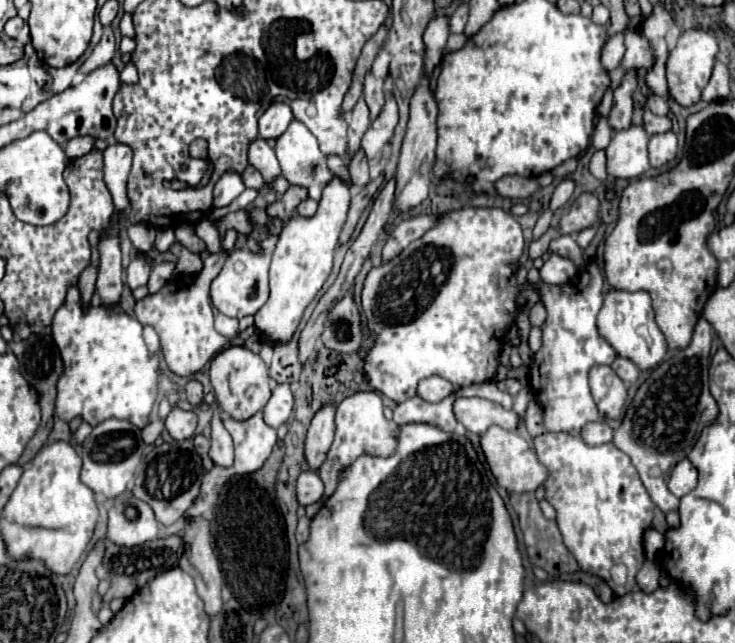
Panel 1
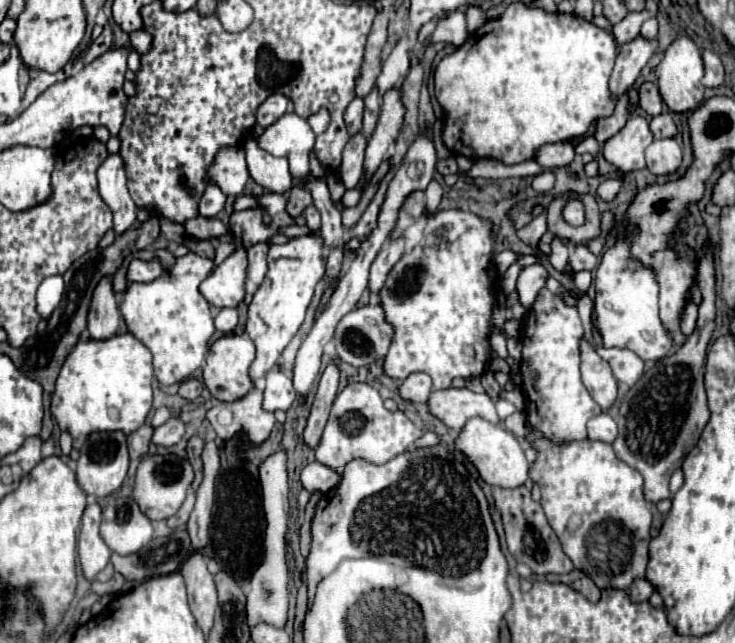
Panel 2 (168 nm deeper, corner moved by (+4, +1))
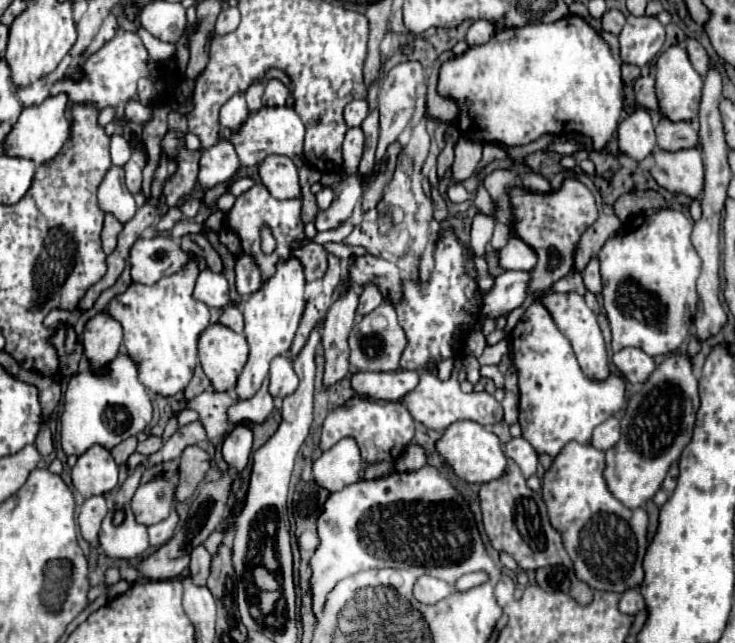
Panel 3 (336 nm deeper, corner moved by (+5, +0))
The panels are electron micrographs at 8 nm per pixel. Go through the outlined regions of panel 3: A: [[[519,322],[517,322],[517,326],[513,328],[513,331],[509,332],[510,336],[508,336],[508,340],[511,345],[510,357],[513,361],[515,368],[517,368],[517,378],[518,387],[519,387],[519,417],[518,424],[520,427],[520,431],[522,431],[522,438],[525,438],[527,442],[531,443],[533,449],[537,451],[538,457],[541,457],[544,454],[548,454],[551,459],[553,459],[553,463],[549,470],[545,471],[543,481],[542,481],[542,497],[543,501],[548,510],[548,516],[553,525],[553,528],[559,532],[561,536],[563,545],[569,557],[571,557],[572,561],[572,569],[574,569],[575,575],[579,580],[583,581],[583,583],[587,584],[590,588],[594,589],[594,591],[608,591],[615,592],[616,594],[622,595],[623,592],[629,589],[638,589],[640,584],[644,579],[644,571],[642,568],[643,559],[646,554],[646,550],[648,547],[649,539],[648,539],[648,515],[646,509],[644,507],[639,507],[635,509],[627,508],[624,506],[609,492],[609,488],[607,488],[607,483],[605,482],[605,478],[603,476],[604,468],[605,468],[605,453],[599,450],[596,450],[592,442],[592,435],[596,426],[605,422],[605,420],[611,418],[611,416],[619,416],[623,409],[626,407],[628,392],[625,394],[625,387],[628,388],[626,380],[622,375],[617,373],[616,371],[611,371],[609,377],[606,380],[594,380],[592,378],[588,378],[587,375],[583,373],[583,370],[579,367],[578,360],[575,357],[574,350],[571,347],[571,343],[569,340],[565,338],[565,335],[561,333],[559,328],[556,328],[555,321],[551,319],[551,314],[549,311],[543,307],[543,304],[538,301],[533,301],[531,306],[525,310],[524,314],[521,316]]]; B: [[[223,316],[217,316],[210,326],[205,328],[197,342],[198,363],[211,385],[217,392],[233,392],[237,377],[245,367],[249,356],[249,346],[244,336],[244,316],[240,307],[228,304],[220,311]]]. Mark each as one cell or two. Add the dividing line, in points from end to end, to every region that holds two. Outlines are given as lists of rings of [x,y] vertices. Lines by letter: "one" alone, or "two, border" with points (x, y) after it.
A: two, border (590, 445), (571, 440), (553, 459)
B: two, border (216, 320), (227, 325), (236, 333), (243, 334)

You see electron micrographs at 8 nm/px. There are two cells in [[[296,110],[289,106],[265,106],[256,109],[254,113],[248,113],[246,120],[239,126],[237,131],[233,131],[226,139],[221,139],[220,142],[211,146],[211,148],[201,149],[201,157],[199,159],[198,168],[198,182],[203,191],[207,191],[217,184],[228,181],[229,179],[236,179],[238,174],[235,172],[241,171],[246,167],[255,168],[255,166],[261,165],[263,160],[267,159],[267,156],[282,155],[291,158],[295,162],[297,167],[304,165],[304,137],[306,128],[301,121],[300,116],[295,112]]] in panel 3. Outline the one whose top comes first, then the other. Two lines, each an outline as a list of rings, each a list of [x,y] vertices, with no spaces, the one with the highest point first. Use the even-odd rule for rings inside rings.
[[[265,106],[256,109],[254,113],[248,113],[246,120],[239,126],[237,131],[233,131],[227,137],[231,142],[232,148],[234,148],[237,157],[239,157],[239,163],[245,169],[246,167],[255,168],[255,166],[261,165],[263,160],[267,159],[267,156],[282,155],[291,158],[295,162],[297,167],[304,165],[304,137],[306,128],[301,121],[300,116],[295,112],[296,110],[289,106]]]
[[[221,139],[220,142],[211,148],[201,149],[199,159],[198,182],[203,191],[207,191],[217,184],[236,179],[235,172],[243,170],[239,163],[239,157],[232,148],[231,142]]]

